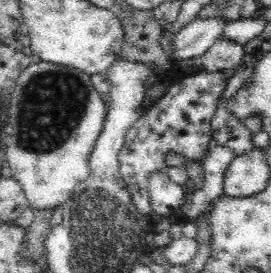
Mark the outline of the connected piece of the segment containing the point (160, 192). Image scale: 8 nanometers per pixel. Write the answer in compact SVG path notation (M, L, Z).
M152 174L148 191L154 217L163 214L173 220L180 215L187 197L183 186L176 185L167 174Z

